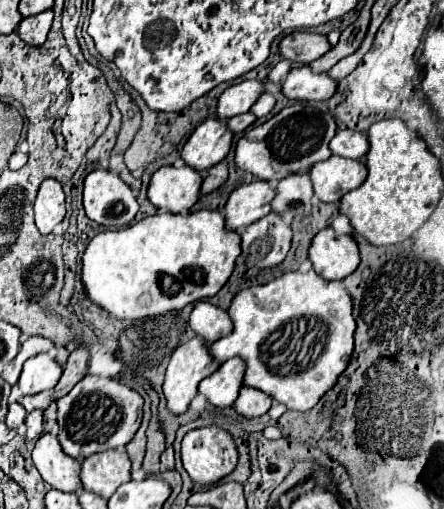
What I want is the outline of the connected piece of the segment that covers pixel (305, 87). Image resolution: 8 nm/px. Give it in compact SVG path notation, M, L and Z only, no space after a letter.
M296 66L288 72L282 94L290 100L328 100L336 92L336 80L326 74L316 74L308 66Z

